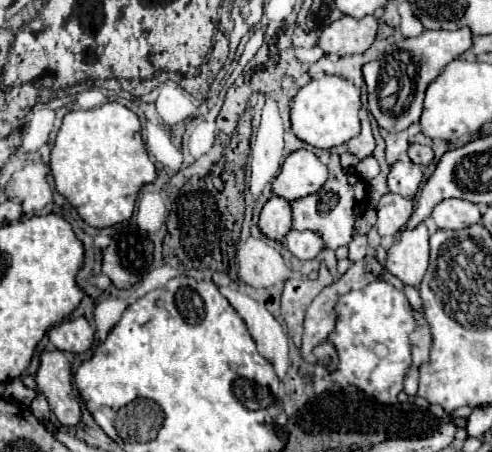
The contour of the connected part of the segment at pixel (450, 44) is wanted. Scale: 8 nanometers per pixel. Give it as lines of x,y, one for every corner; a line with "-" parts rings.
423,31
417,37
403,39
395,43
391,53
377,57
371,63
363,65
363,79
367,83
367,107
373,111
379,127
387,131
403,131
409,125
417,123
423,109
423,97
427,85
443,71
443,67
457,59
471,47
471,31

